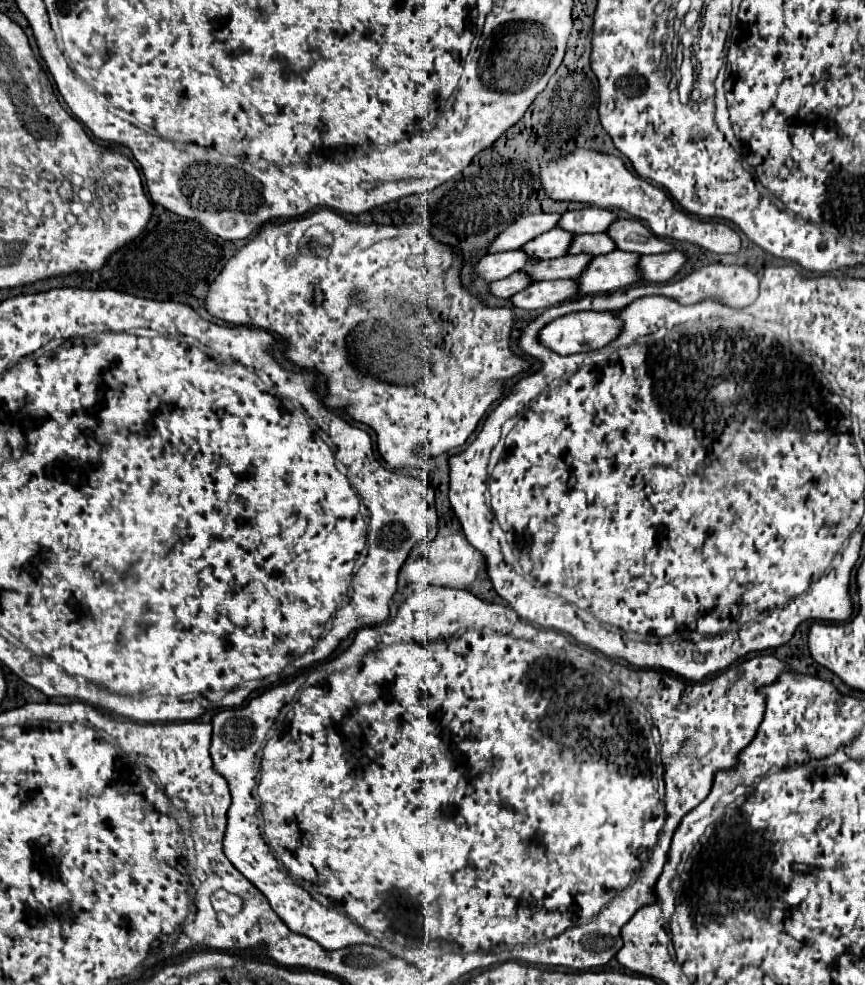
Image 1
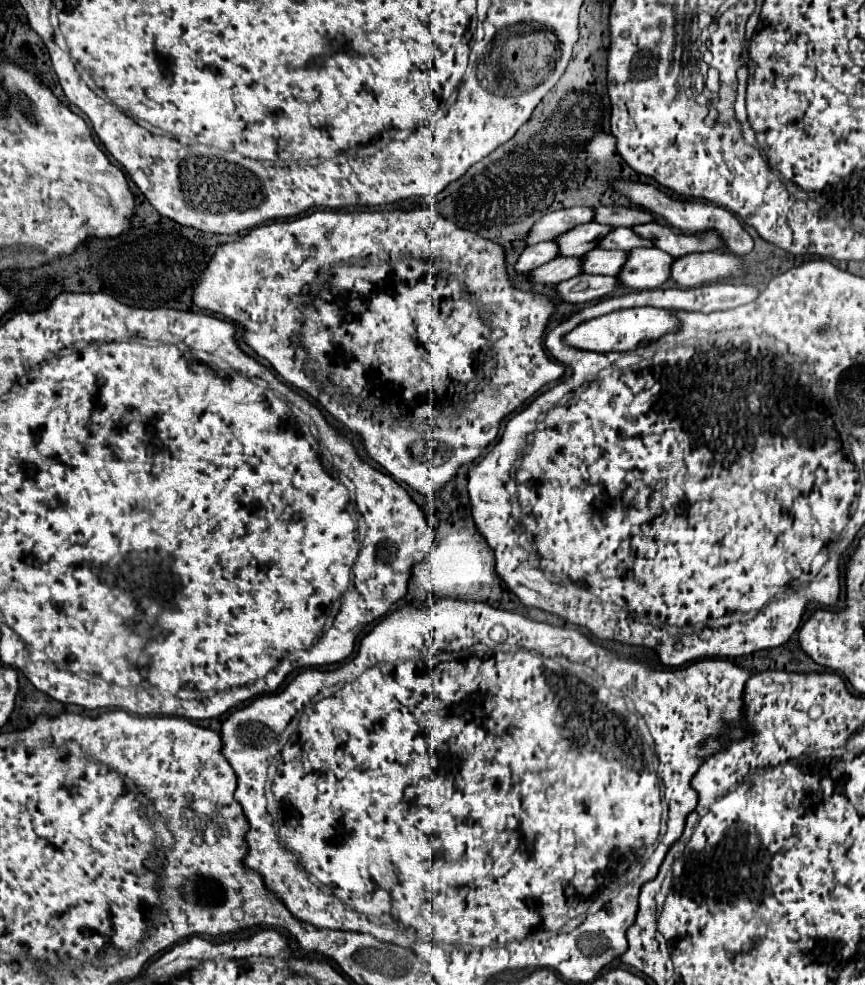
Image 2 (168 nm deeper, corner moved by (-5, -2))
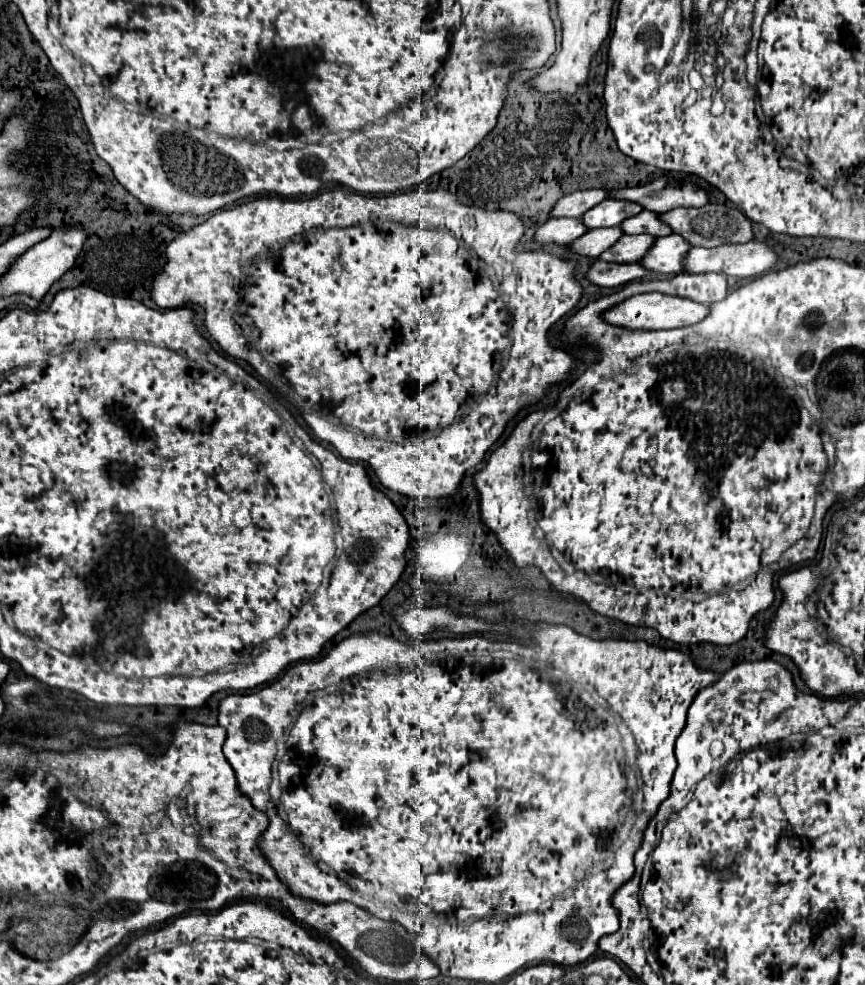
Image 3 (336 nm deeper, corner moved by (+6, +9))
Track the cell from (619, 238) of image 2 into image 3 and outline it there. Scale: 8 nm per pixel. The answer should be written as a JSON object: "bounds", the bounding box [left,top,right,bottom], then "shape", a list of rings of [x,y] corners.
{"bounds":[622,211,672,237],"shape":[[[642,211],[636,217],[626,219],[622,225],[624,233],[652,233],[656,237],[666,237],[672,235],[672,231],[668,231],[668,225],[664,225],[664,221],[660,221],[658,213],[652,211]]]}

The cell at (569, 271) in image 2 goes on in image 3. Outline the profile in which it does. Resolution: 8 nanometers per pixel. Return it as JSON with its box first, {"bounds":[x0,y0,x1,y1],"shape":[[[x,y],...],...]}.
{"bounds":[570,227,624,257],"shape":[[[608,227],[608,229],[590,229],[584,237],[574,241],[570,249],[578,255],[588,255],[588,257],[600,257],[606,249],[610,249],[624,231],[620,227]]]}

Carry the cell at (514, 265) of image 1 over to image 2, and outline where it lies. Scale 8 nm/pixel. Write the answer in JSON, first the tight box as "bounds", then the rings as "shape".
{"bounds":[513,242,557,274],"shape":[[[539,242],[539,244],[535,244],[535,246],[527,246],[527,248],[521,252],[521,256],[519,256],[519,260],[515,262],[513,270],[515,270],[517,274],[527,274],[527,272],[531,272],[533,268],[545,264],[547,260],[553,260],[555,256],[557,256],[557,244],[555,244],[555,242]]]}

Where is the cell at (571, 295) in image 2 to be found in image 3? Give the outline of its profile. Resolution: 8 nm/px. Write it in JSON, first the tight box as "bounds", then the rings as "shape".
{"bounds":[588,261,652,287],"shape":[[[596,261],[590,271],[588,279],[600,287],[622,287],[632,281],[640,281],[648,277],[652,271],[644,269],[640,263],[628,263],[628,265],[618,265],[618,263],[606,263],[606,261]]]}

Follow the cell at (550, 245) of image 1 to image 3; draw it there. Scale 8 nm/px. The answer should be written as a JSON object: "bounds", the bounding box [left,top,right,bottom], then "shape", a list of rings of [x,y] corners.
{"bounds":[582,199,644,229],"shape":[[[604,199],[600,205],[592,207],[590,211],[584,213],[582,223],[588,229],[596,229],[596,227],[614,227],[620,225],[624,219],[638,215],[640,211],[644,211],[642,205],[636,205],[632,201],[612,201],[612,199]]]}

